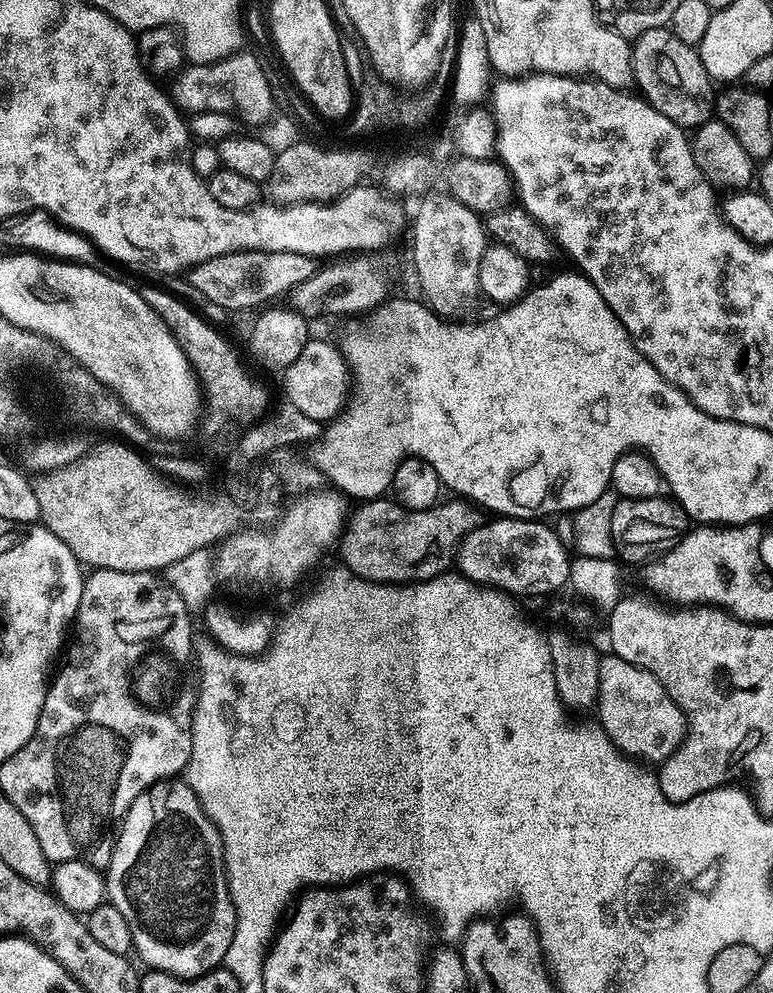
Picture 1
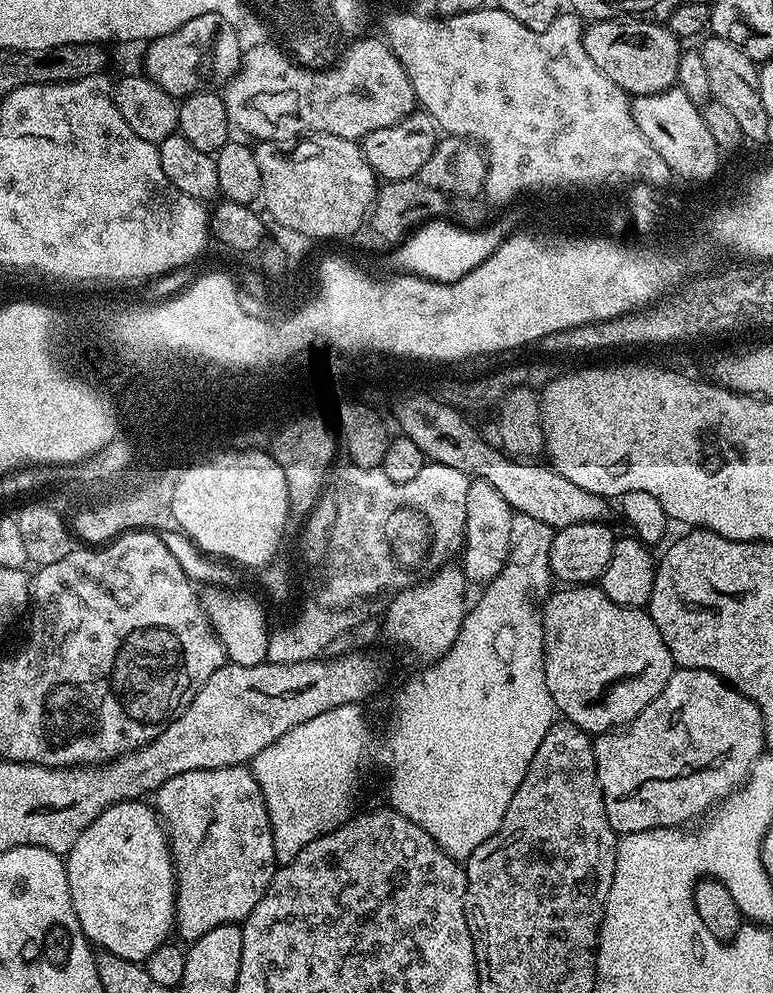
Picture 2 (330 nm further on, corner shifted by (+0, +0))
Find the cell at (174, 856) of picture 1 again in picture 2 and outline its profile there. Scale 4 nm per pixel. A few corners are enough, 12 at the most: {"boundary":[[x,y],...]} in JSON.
{"boundary":[[251,767],[154,793],[191,942],[244,921],[278,867]]}

